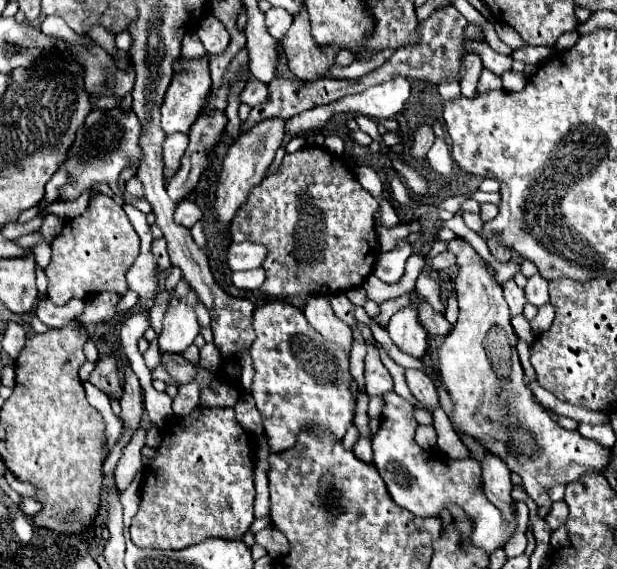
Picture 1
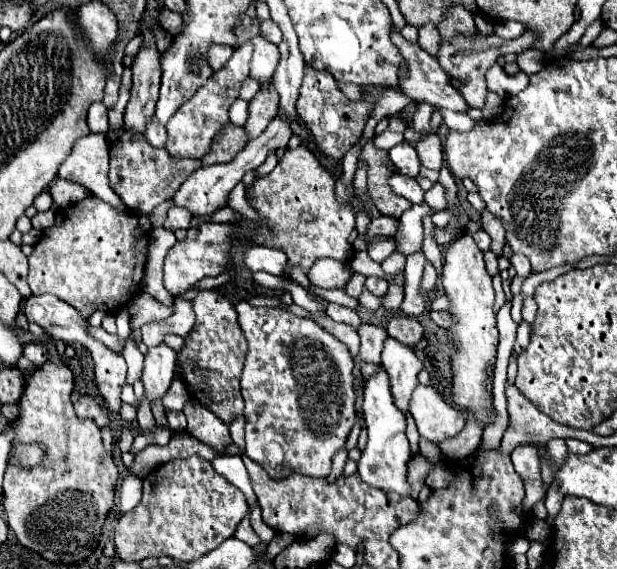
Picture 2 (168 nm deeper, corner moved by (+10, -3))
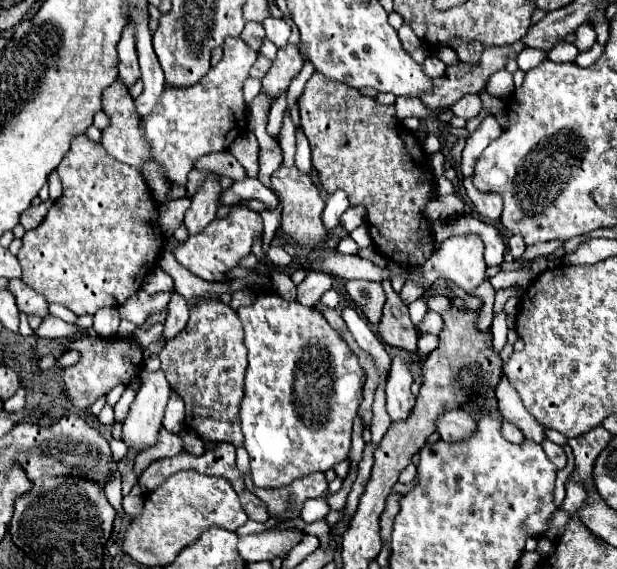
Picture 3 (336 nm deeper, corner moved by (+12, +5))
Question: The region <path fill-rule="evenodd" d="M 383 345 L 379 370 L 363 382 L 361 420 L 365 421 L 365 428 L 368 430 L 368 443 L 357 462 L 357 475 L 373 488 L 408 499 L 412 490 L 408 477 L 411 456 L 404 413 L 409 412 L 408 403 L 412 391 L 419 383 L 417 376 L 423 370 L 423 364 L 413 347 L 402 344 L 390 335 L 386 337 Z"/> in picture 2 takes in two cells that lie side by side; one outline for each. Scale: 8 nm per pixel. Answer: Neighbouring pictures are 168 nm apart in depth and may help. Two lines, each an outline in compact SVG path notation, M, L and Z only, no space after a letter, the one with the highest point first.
M388 335L382 348L381 367L386 369L389 376L392 399L395 406L403 413L408 411L408 403L412 391L418 385L418 373L423 370L413 347L402 344L401 341Z
M379 367L377 373L363 382L363 417L368 430L368 443L357 462L357 475L366 484L378 488L384 493L398 495L401 499L411 497L411 482L409 482L410 442L406 436L405 414L398 409L392 399L389 376L384 367Z

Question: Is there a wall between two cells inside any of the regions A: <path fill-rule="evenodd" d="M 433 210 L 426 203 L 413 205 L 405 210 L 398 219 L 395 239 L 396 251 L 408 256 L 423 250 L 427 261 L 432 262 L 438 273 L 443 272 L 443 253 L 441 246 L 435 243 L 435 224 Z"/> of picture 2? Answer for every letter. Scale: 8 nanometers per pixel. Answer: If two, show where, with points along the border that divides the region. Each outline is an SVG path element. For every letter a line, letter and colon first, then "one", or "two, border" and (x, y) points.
A: two, border (431, 215), (428, 214), (422, 220), (421, 248)

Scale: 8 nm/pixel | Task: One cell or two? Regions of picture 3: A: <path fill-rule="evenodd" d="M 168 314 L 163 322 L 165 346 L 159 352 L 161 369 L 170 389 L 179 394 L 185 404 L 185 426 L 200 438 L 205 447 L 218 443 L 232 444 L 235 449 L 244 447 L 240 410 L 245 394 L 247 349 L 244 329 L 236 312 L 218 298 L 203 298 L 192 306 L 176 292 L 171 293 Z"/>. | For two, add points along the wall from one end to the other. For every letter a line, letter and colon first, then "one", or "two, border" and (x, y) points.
A: two, border (190, 305), (185, 325), (176, 335), (165, 340)

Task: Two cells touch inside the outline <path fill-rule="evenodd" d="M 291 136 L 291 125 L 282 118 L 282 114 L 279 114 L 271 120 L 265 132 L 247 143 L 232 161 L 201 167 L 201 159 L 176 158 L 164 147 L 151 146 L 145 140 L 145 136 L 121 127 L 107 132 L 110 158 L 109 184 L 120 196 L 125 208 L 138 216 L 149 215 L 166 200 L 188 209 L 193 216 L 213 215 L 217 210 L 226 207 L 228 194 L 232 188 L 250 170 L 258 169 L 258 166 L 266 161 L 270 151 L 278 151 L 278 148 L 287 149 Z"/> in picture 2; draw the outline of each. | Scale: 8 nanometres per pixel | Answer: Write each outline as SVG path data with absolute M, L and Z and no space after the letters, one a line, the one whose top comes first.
M282 114L275 116L270 124L268 124L265 132L262 132L261 136L247 143L232 161L223 164L214 164L214 166L200 167L198 170L192 172L187 180L181 184L179 190L175 192L171 201L176 206L188 209L193 216L213 215L217 210L226 207L228 194L230 194L232 188L250 170L258 169L258 166L266 161L270 151L278 151L278 148L287 149L287 144L291 136L291 125L282 118Z
M115 129L107 132L109 143L109 184L120 196L125 208L138 216L149 215L159 204L171 200L182 183L201 167L201 159L176 158L164 147L153 147L129 129Z

